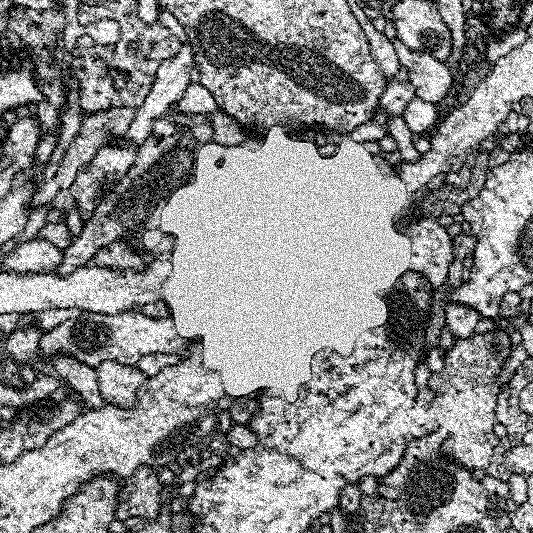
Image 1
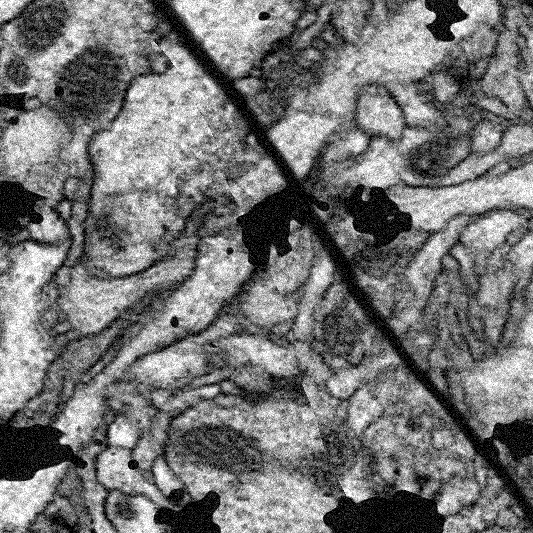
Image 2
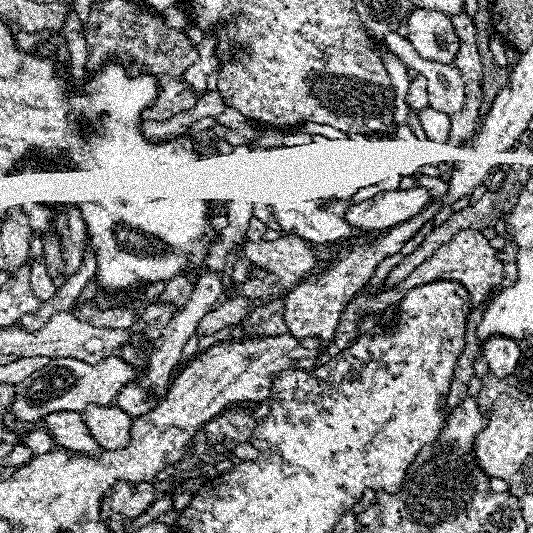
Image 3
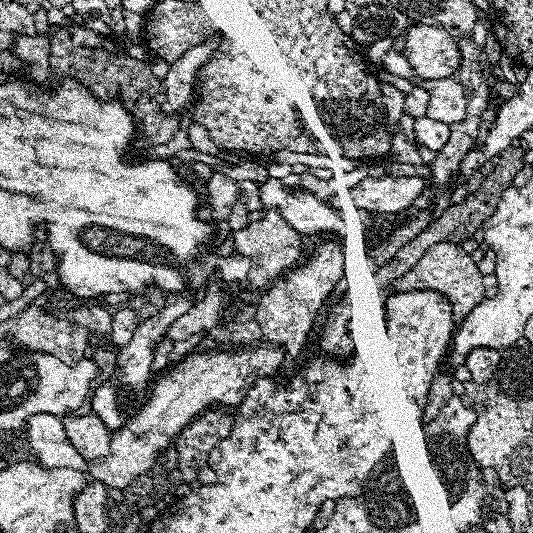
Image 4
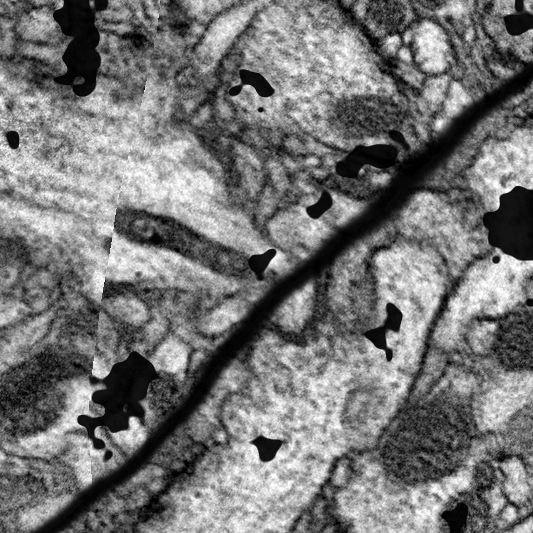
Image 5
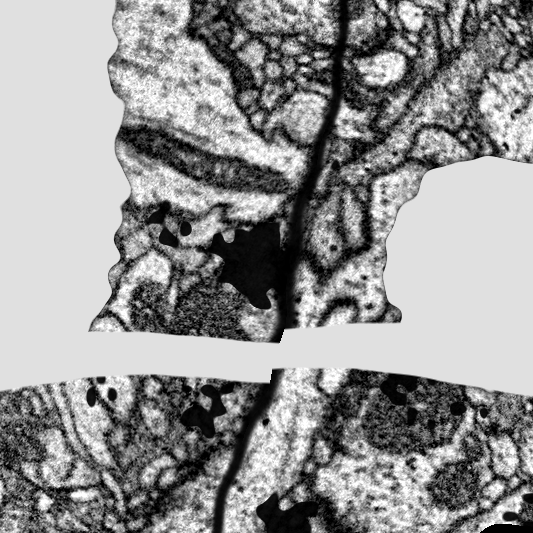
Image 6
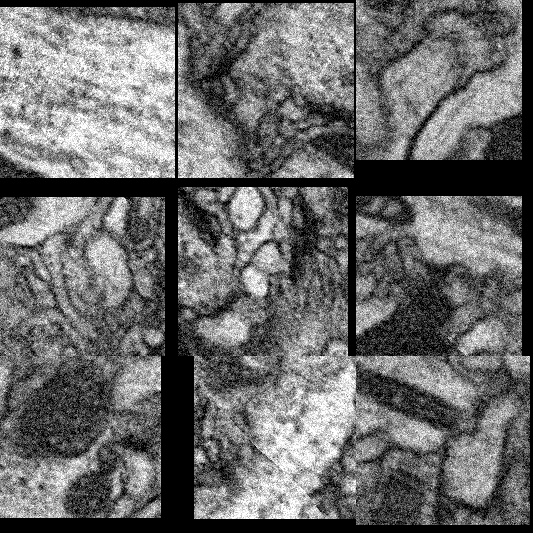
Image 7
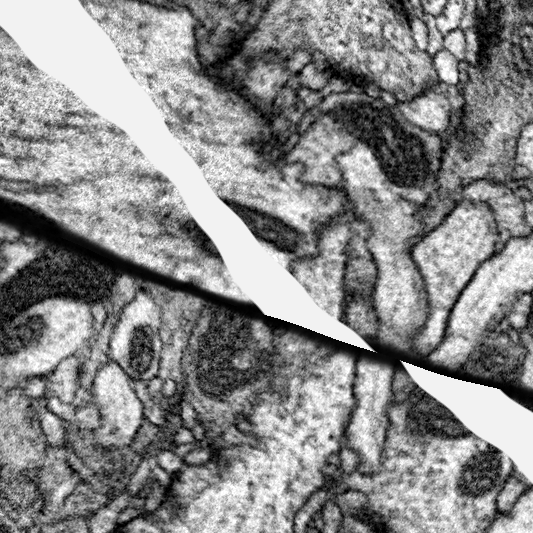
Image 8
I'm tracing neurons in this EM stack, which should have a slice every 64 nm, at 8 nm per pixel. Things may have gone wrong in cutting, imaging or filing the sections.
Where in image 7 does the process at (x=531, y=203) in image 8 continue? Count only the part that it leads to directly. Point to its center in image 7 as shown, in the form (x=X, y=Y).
(x=498, y=45)

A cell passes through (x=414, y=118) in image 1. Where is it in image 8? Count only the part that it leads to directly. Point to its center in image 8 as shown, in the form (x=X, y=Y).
(x=448, y=68)

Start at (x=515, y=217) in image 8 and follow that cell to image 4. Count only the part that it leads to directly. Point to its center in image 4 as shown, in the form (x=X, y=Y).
(x=447, y=268)

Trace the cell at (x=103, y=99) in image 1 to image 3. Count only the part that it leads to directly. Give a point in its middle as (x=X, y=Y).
(x=117, y=33)

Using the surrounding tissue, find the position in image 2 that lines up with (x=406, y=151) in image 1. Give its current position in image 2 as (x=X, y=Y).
(x=133, y=392)

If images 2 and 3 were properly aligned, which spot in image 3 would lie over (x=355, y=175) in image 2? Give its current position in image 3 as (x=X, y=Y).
(x=135, y=369)

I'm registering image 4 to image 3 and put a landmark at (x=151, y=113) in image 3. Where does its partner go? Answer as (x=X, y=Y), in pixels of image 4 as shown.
(x=119, y=147)

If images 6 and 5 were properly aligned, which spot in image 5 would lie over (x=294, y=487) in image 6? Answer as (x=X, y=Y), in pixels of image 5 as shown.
(x=312, y=509)

